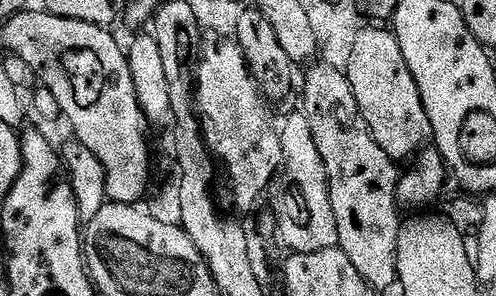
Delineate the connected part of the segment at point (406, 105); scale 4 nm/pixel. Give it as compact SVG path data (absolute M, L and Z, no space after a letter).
M383 26L367 27L371 28L355 33L352 57L349 58L348 66L345 69L347 81L357 98L357 106L369 126L371 136L381 146L381 150L385 150L385 154L389 154L389 158L393 161L402 162L407 159L410 161L412 157L428 147L429 141L432 139L429 114L423 105L421 90L417 90L417 82L413 78L409 66L405 66L405 54L401 54L401 46L397 42L394 31L387 29L386 32L383 29L386 27Z

